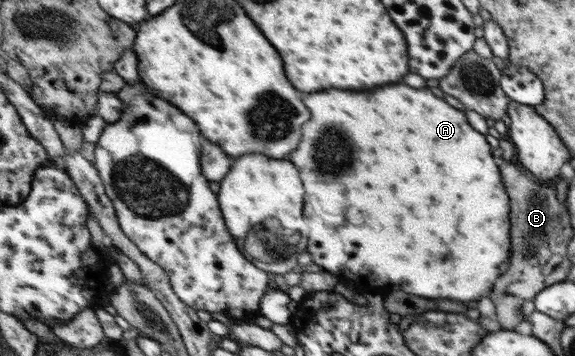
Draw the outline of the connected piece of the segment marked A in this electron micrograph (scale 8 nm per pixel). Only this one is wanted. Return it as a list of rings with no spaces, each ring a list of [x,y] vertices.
[[[384,85],[384,87],[378,87],[370,93],[352,93],[352,91],[320,91],[316,95],[306,95],[304,97],[304,103],[308,103],[308,111],[312,111],[312,119],[308,119],[308,123],[304,123],[304,139],[300,139],[300,147],[296,147],[296,151],[292,151],[292,161],[296,163],[296,167],[300,167],[300,175],[304,175],[304,187],[308,187],[308,203],[304,205],[304,219],[308,232],[307,235],[307,248],[305,249],[312,262],[317,266],[320,266],[322,270],[330,272],[332,276],[338,275],[340,279],[357,279],[364,277],[367,281],[374,281],[374,288],[380,292],[394,292],[402,291],[408,293],[408,295],[414,295],[415,297],[426,297],[426,299],[448,299],[455,300],[457,302],[466,301],[478,301],[478,297],[482,297],[484,293],[489,293],[491,288],[495,284],[495,280],[499,278],[499,275],[504,273],[507,267],[507,260],[509,257],[510,243],[508,241],[508,197],[502,189],[502,183],[500,183],[500,175],[498,175],[498,167],[490,155],[490,147],[488,143],[484,141],[484,137],[474,131],[472,127],[468,127],[466,119],[464,119],[464,113],[456,111],[454,107],[450,107],[448,103],[444,103],[442,99],[434,97],[430,91],[422,91],[422,89],[412,89],[412,87],[406,87],[406,85]]]

